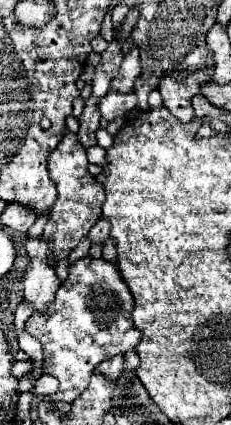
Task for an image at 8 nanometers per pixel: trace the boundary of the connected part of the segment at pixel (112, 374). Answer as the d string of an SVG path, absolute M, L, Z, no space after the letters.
M114 356L110 360L104 360L102 364L98 364L98 368L94 370L94 374L102 374L106 380L116 380L124 370L124 356Z

